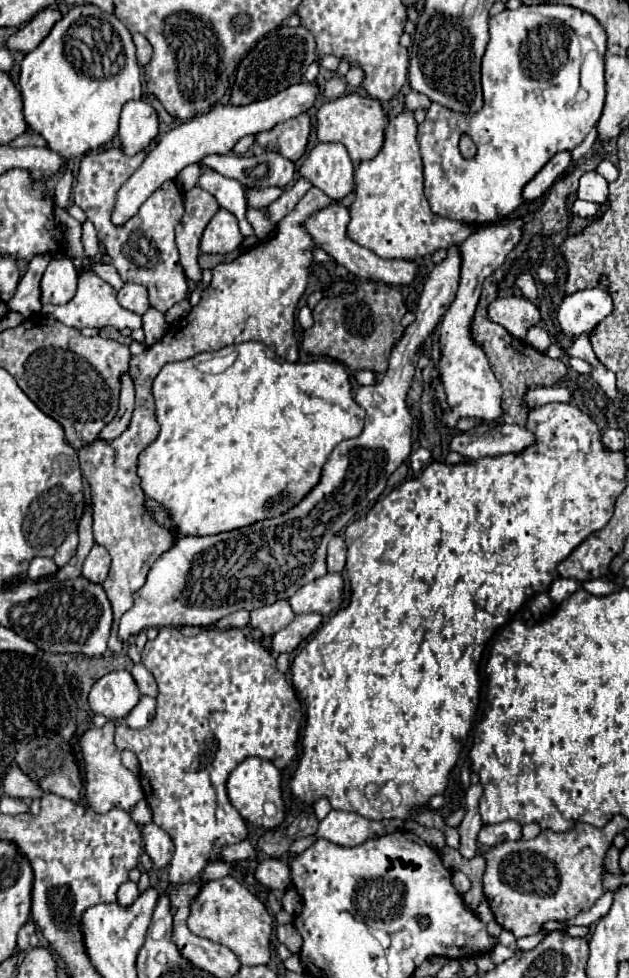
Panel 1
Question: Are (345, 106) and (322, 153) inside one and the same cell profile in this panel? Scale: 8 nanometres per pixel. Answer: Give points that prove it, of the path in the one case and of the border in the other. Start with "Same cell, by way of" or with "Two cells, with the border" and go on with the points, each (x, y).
Two cells, with the border (320, 143), (343, 144), (343, 146), (347, 148), (347, 152), (349, 153), (351, 160), (353, 161), (354, 167), (356, 167)

